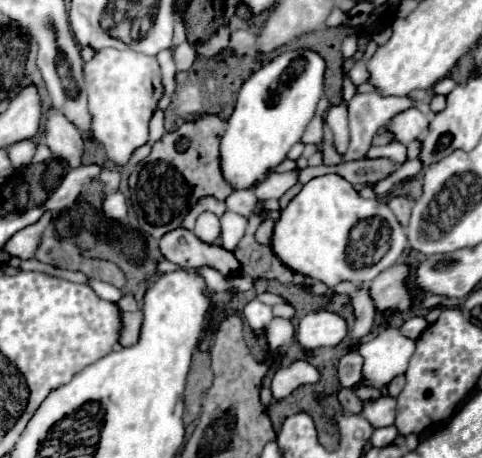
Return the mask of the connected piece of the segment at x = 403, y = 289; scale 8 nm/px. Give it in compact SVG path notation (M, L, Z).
M397 263L397 265L385 269L379 277L375 277L371 281L371 295L375 299L379 313L393 311L393 309L407 311L411 307L413 291L407 289L407 285L405 285L407 271L409 271L407 265Z

